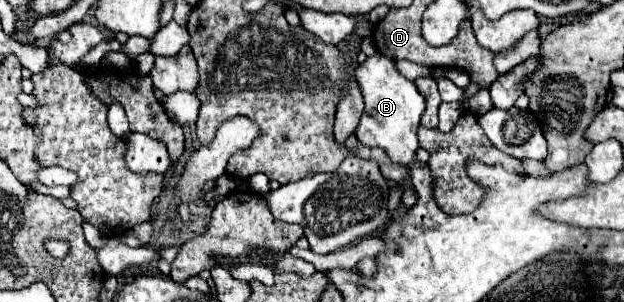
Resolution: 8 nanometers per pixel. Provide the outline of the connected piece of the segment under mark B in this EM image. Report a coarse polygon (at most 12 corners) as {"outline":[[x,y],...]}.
{"outline":[[381,53],[355,69],[355,137],[409,165],[425,99]]}

